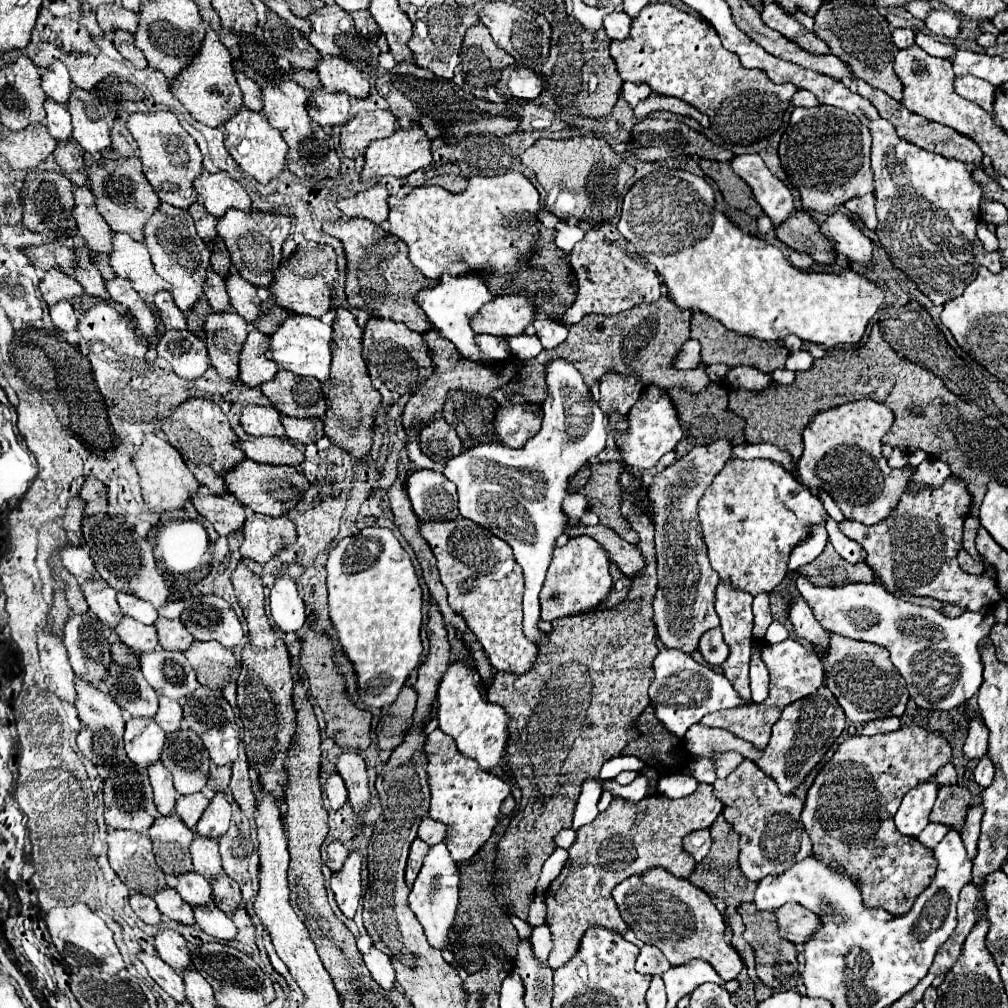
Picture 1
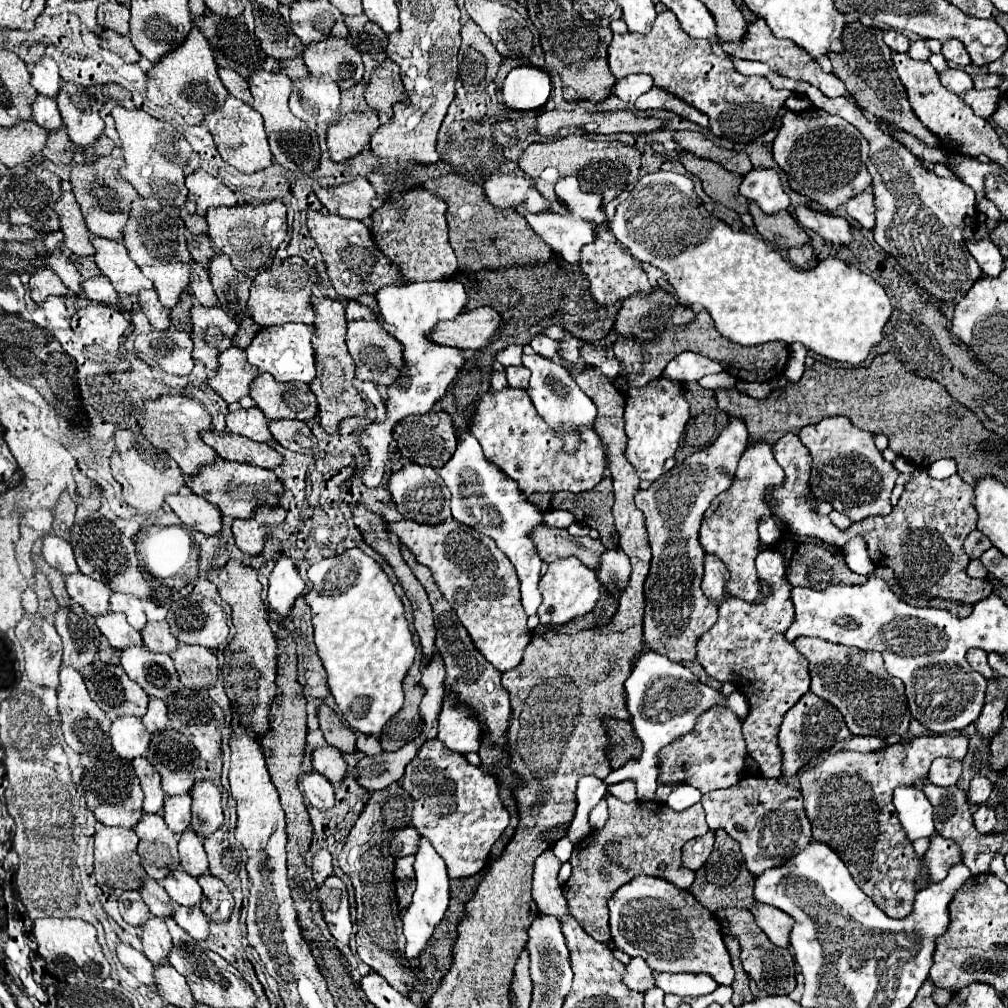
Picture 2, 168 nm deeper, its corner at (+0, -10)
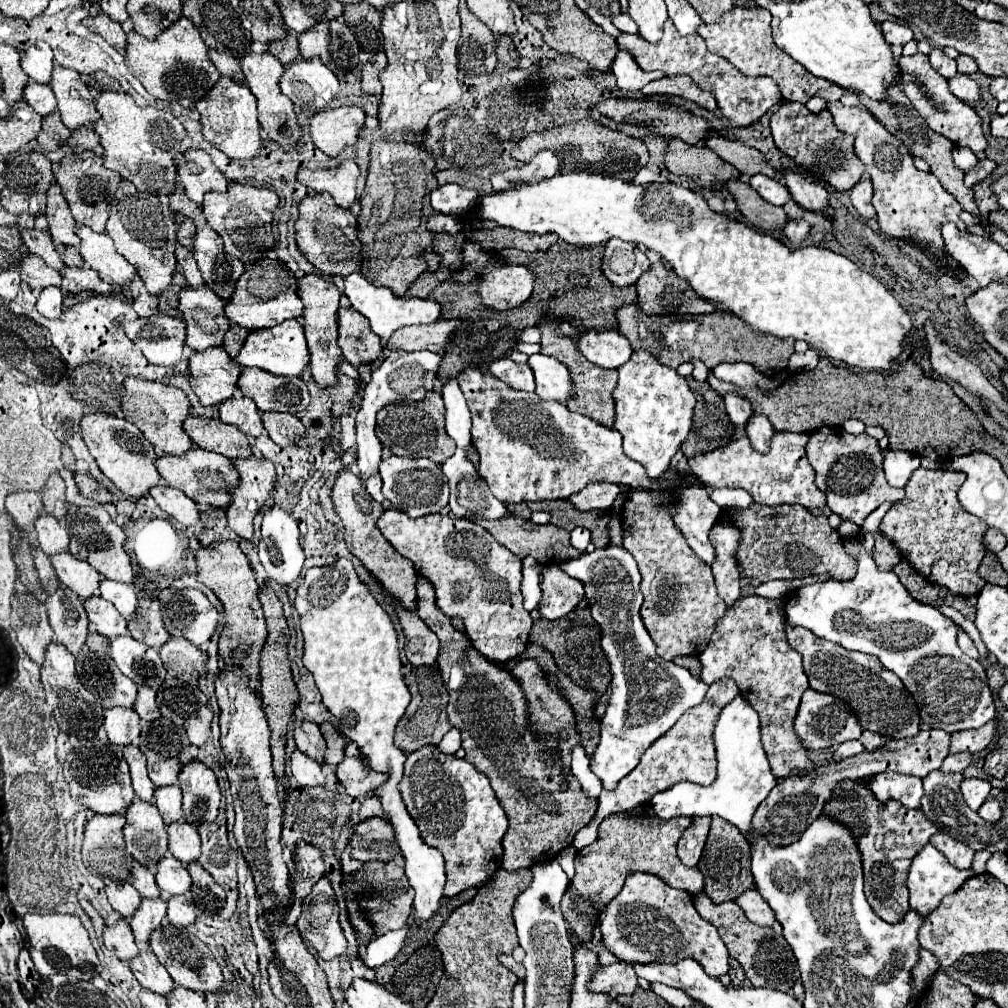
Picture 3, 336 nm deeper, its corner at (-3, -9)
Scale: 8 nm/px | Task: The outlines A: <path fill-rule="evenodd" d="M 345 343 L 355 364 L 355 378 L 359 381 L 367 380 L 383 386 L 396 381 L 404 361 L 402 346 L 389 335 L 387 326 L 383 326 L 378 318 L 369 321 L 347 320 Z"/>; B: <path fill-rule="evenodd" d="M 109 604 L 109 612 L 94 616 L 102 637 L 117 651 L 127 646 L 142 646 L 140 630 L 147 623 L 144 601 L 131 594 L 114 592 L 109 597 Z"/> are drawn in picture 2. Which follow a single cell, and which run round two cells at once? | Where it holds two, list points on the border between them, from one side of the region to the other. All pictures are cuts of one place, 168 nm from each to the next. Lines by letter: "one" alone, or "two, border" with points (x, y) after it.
A: one
B: two, border (110, 611), (120, 611), (126, 617), (126, 620), (139, 631)

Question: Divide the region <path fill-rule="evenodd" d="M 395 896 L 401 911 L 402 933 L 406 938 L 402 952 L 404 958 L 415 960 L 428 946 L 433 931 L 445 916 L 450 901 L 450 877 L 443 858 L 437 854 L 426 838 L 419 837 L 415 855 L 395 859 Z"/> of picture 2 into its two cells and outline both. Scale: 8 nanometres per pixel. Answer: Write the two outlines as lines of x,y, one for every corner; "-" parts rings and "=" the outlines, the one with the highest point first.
419,837
414,858
416,888
409,907
401,912
402,933
406,938
402,955
412,960
415,960
428,946
433,931
436,930
437,925
445,916
445,911
448,910
450,901
450,877
447,874
447,866
429,840
=
410,855
397,858
394,862
395,896
401,912
409,907
416,888
414,860
414,855

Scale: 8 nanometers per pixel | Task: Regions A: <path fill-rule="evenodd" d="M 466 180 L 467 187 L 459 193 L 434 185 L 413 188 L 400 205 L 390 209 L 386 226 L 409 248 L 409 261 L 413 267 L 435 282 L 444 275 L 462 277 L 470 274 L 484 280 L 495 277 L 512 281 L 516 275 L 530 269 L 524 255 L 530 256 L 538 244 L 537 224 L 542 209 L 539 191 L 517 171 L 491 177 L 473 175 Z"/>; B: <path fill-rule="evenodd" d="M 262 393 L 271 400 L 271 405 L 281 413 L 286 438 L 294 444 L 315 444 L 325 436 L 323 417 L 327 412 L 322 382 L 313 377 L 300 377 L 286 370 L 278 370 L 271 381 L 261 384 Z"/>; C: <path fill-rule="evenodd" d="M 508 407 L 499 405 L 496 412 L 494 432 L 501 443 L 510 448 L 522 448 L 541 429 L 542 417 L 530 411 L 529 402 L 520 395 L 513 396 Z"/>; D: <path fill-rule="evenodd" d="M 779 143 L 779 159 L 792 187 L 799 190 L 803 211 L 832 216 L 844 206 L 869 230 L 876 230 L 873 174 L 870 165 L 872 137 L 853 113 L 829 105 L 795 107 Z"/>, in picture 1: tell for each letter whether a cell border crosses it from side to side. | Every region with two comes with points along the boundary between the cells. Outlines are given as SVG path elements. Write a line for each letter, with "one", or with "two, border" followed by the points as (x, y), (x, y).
A: one
B: two, border (282, 415), (318, 417), (321, 419)
C: one
D: two, border (873, 193), (870, 192), (852, 197), (844, 205)

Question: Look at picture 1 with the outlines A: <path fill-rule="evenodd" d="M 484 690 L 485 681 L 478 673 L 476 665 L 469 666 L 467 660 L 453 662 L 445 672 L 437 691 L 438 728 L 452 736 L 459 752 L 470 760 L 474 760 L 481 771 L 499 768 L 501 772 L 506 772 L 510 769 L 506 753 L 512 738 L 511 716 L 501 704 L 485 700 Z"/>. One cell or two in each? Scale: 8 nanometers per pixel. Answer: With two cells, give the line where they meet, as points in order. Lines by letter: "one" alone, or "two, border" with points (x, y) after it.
A: one

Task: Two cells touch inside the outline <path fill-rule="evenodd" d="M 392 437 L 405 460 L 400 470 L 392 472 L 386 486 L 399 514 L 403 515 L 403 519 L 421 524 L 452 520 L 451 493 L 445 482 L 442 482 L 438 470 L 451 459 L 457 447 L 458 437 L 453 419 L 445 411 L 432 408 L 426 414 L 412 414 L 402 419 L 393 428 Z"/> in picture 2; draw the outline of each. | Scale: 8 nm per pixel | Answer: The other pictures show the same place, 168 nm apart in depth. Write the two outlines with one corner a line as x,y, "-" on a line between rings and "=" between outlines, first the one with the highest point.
432,408
426,414
412,414
409,417
402,419
392,430
393,441
397,444
398,451
405,461
416,462
420,466
431,466
435,471
440,470
445,466
446,462
451,459
457,447
458,437
456,435
456,428
453,427
453,419
449,417
443,410
435,410
=
405,461
397,472
392,472
386,486
391,493
392,502
403,519
421,524
437,524
453,519
450,509
451,493
445,482
442,482
438,471
431,466
420,466
416,462

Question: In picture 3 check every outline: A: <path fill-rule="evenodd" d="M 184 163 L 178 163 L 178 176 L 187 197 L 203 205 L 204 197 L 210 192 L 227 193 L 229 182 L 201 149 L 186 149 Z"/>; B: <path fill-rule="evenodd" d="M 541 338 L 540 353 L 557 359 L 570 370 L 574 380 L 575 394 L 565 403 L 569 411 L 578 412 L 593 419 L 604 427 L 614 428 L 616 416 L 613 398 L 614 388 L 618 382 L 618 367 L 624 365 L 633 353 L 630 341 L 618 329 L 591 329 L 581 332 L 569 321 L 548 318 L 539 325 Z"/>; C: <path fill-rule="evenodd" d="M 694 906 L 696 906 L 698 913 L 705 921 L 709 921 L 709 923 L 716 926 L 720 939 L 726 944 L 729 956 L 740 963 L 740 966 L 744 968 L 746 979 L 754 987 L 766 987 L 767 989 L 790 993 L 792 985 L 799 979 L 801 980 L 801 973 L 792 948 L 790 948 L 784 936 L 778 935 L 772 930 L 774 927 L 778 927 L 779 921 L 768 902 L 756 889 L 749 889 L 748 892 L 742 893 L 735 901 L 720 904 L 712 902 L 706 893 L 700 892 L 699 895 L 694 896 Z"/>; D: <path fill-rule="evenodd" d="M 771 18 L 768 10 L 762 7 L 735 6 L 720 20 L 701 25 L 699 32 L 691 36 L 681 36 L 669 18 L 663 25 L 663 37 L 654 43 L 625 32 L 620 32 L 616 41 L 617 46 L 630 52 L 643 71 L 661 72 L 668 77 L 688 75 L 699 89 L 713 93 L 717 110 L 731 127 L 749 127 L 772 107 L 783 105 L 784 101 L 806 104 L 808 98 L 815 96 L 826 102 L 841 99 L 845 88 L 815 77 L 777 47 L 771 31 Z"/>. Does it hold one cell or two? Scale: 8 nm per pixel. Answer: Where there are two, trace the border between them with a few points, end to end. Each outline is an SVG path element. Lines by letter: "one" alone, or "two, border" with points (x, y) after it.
A: one
B: two, border (559, 320), (553, 329), (560, 335), (565, 335), (587, 360), (598, 366), (616, 370)
C: two, border (735, 901), (752, 922), (771, 929)
D: two, border (699, 33), (710, 52), (727, 58), (745, 74), (769, 76), (785, 100)

